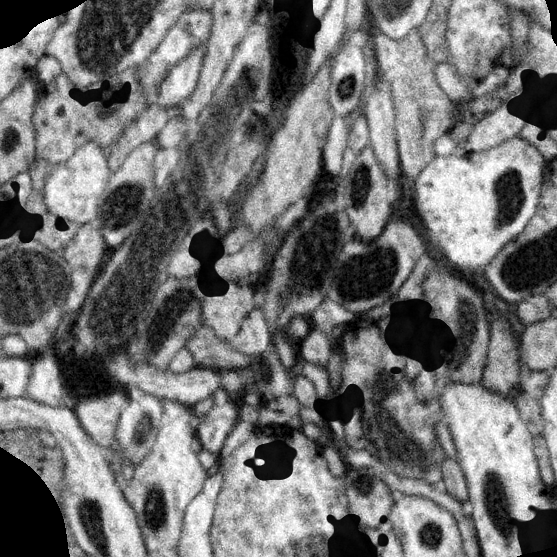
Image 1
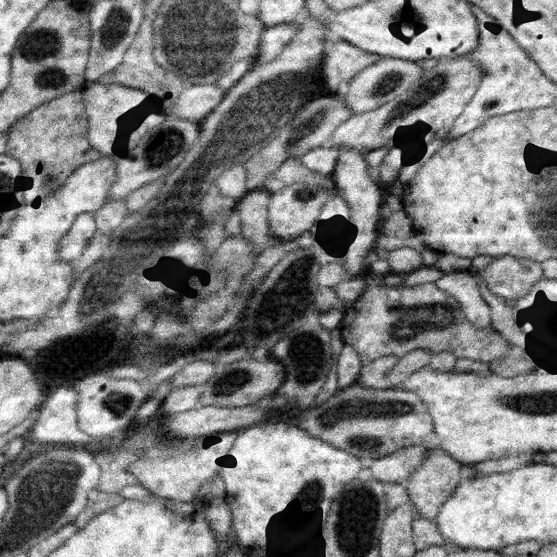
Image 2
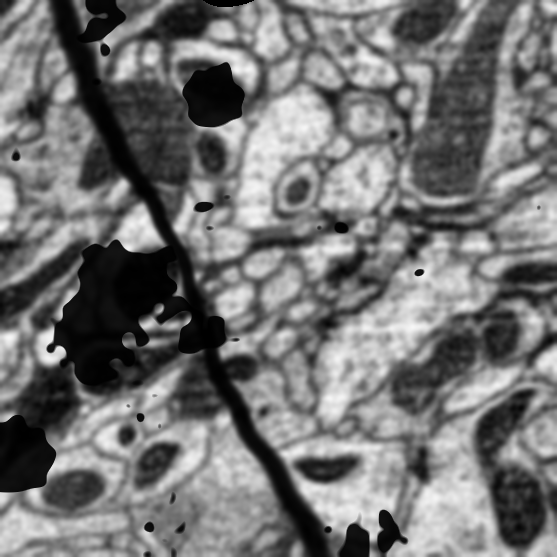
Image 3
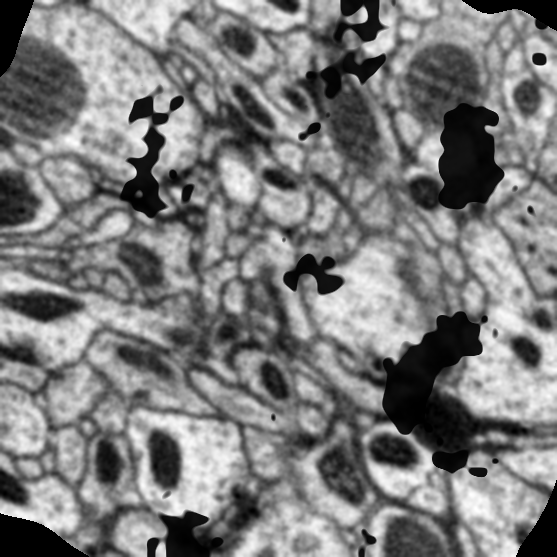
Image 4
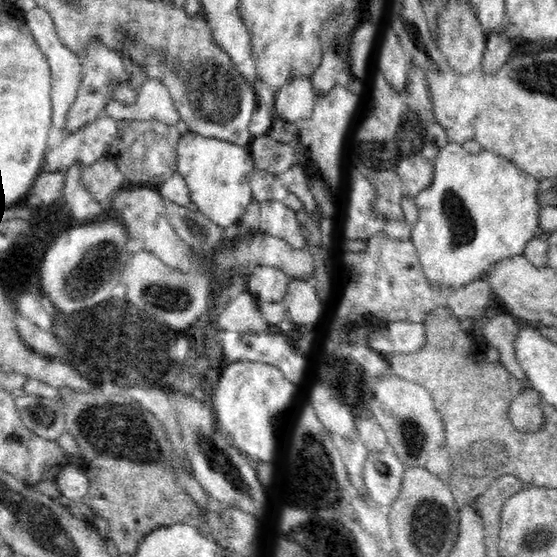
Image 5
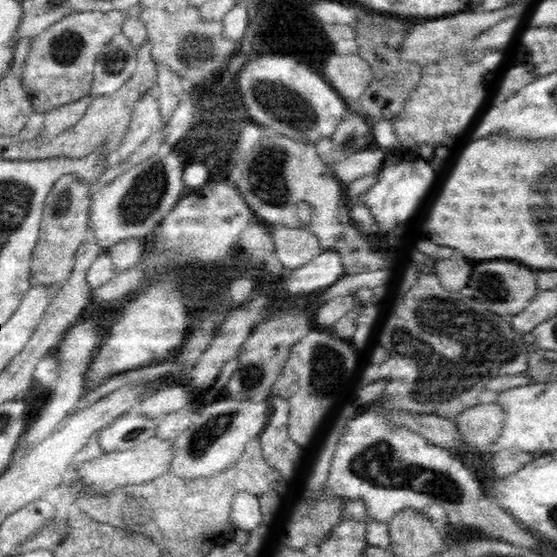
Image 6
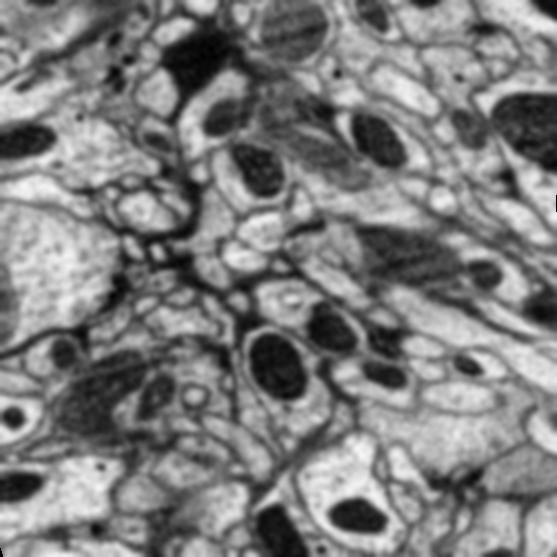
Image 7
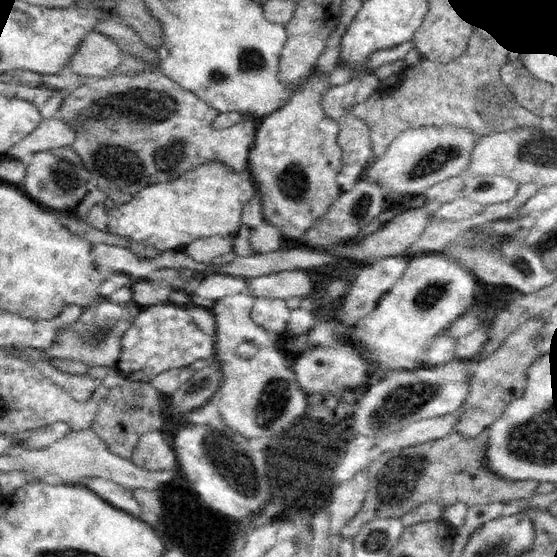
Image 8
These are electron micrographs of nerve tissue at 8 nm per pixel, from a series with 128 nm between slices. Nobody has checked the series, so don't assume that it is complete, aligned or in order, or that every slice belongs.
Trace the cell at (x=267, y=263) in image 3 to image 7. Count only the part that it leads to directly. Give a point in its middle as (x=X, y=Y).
(x=263, y=230)

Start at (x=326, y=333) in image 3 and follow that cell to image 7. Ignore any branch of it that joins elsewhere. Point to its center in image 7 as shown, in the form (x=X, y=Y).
(x=169, y=321)

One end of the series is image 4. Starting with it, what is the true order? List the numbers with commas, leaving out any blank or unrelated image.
4, 2, 1, 7, 6, 8, 5, 3

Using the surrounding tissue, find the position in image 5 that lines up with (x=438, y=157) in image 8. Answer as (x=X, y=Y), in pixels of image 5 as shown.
(x=401, y=419)

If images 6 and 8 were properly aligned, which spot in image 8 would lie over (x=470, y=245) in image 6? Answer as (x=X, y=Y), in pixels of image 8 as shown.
(x=71, y=232)

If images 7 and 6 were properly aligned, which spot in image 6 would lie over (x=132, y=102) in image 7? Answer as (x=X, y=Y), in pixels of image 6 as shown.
(x=375, y=72)

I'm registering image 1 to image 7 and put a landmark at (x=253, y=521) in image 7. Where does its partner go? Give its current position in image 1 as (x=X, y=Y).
(x=522, y=287)

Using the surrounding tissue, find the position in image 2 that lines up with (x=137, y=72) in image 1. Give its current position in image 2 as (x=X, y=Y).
(x=34, y=221)

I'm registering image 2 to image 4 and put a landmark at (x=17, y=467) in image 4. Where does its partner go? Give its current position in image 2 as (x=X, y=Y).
(x=445, y=554)

